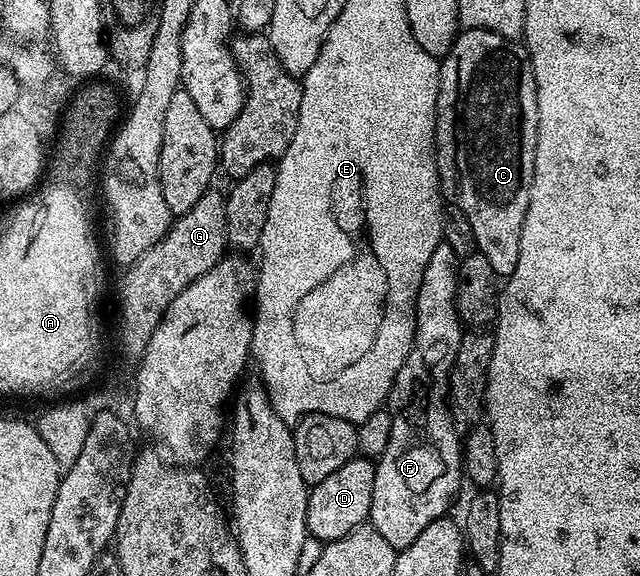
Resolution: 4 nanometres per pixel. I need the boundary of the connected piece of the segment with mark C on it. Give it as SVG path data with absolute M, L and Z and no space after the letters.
M467 28L459 31L456 42L448 55L441 57L438 70L438 125L434 135L434 146L438 149L438 179L447 201L450 200L457 211L463 212L472 222L472 234L476 234L476 250L488 258L492 270L496 270L499 278L505 278L516 270L516 262L520 262L520 234L524 226L524 214L528 210L528 198L532 194L532 178L536 162L536 142L538 141L538 99L536 98L536 78L532 70L530 54L521 43L505 40L492 30Z

